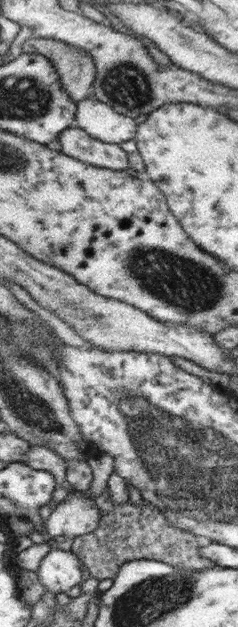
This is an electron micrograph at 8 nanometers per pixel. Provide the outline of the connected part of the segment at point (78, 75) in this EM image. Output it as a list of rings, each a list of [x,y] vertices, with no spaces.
[[[32,36],[21,48],[23,53],[43,54],[52,60],[63,76],[62,82],[70,97],[79,102],[93,97],[92,83],[96,79],[96,65],[86,51],[72,46],[62,40]]]

